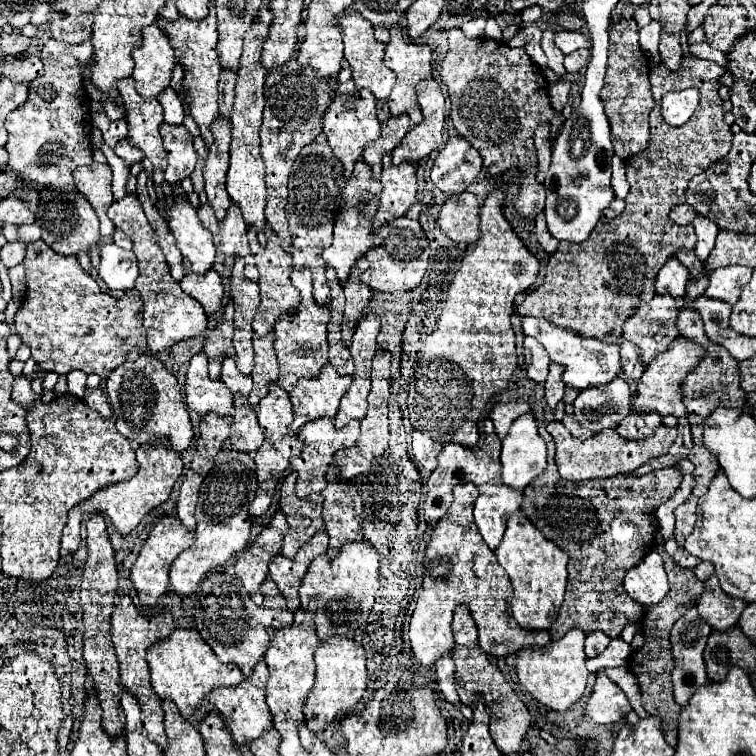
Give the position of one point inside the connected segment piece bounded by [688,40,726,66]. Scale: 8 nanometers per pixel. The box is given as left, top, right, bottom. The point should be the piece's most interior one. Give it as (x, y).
(701, 50)

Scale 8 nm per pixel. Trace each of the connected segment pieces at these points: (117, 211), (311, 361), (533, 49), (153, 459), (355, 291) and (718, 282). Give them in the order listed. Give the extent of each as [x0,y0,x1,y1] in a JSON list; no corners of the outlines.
[[108,196,208,352],[274,268,330,392],[506,26,546,68],[62,442,184,552],[342,258,372,328],[704,266,752,304]]

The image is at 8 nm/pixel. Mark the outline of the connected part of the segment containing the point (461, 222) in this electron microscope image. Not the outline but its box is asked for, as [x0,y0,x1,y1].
[438,192,480,244]

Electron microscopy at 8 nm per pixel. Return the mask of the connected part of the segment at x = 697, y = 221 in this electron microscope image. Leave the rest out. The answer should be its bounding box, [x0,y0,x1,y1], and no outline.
[694,216,720,262]

